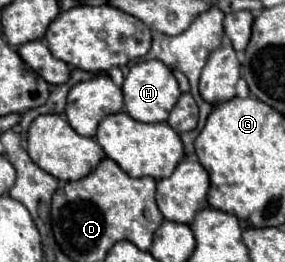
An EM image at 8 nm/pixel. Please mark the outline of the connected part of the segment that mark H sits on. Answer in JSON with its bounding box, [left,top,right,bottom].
[122,61,180,123]

